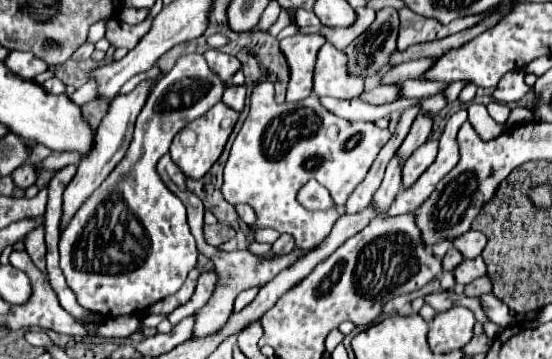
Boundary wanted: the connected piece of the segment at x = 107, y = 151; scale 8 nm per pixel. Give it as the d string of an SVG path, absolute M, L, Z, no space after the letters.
M146 82L142 86L138 86L138 90L132 90L130 94L118 96L110 102L110 108L106 112L106 116L102 118L100 126L94 132L94 144L92 150L86 154L86 158L82 158L82 162L78 164L78 174L74 176L74 180L70 182L70 186L66 188L64 194L64 216L62 216L62 226L66 224L66 220L70 220L74 216L74 210L78 210L78 204L82 204L104 180L106 176L116 168L116 164L124 158L130 142L132 142L132 130L134 130L134 122L136 116L140 114L148 92L150 92L152 82Z

